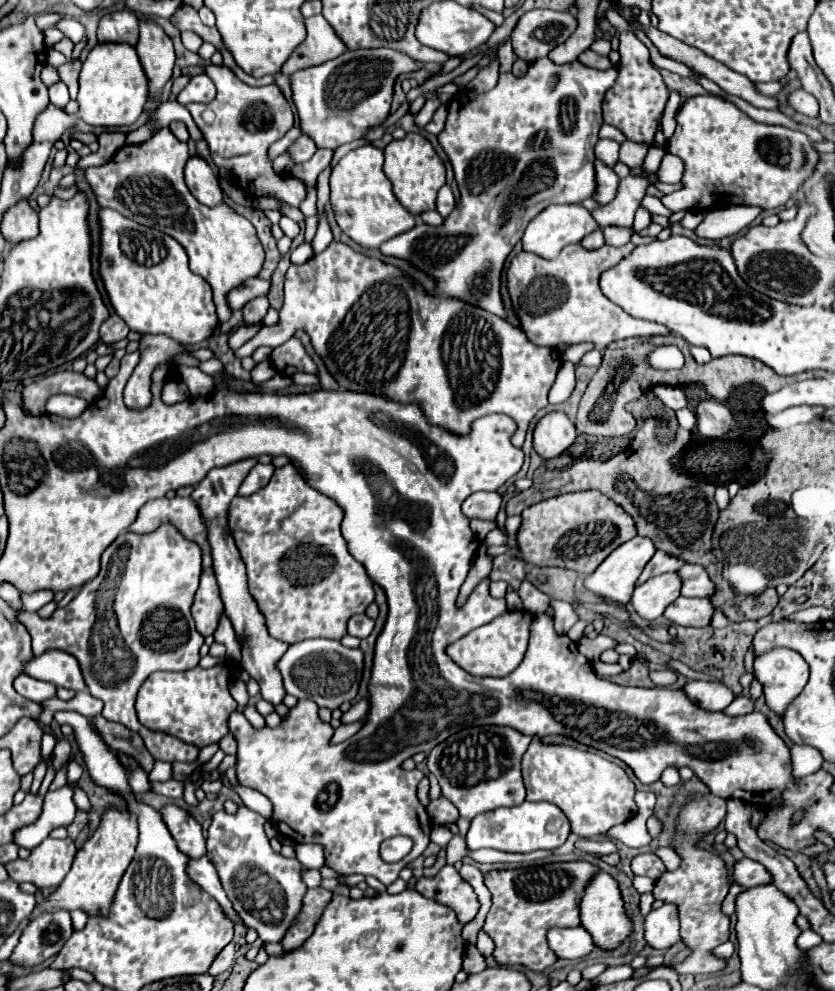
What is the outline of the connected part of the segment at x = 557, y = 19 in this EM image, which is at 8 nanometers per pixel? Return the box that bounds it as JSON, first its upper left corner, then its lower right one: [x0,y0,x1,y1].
[512,8,578,62]

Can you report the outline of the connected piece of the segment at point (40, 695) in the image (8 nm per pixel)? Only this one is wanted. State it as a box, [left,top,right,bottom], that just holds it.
[14,674,56,702]

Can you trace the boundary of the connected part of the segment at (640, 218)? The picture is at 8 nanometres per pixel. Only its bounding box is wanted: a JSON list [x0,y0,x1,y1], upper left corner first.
[636,206,652,232]

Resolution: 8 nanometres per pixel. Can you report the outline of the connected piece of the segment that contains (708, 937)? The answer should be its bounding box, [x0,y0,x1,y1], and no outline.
[652,796,730,974]

